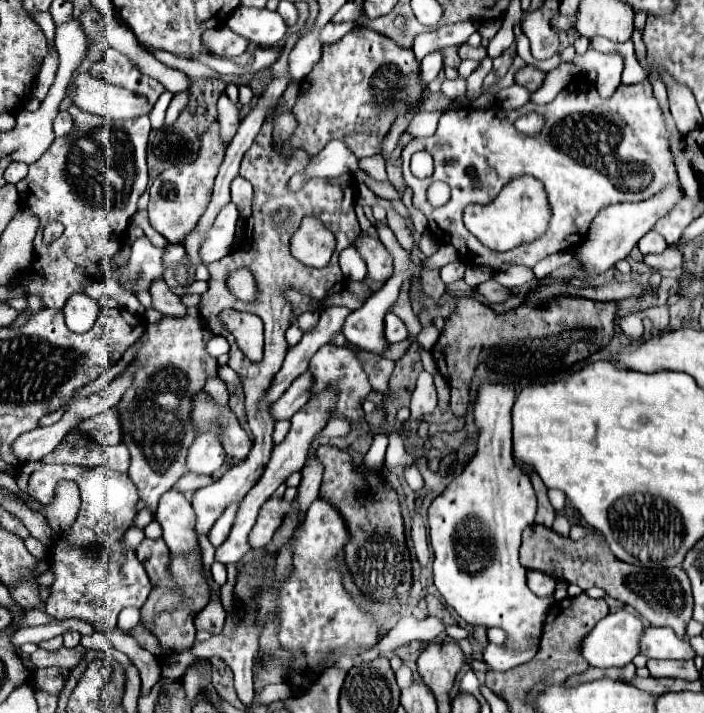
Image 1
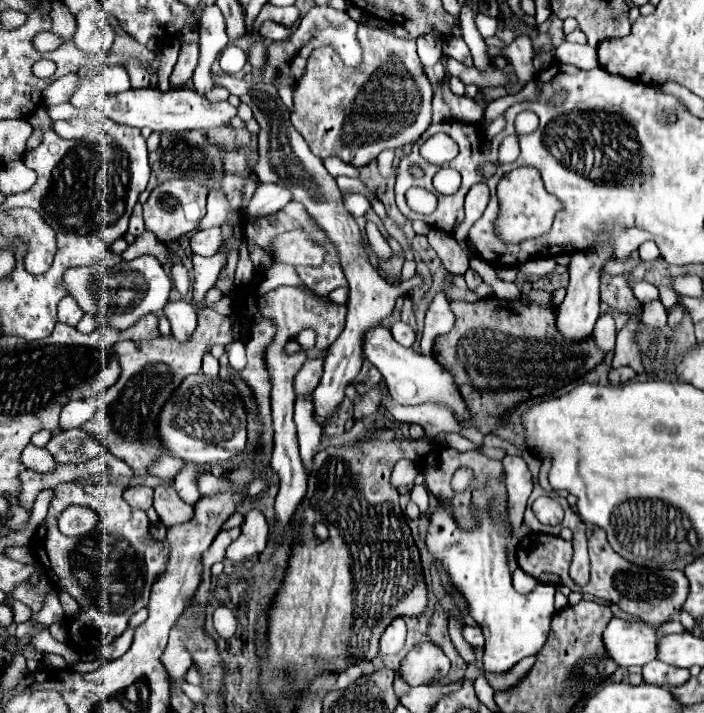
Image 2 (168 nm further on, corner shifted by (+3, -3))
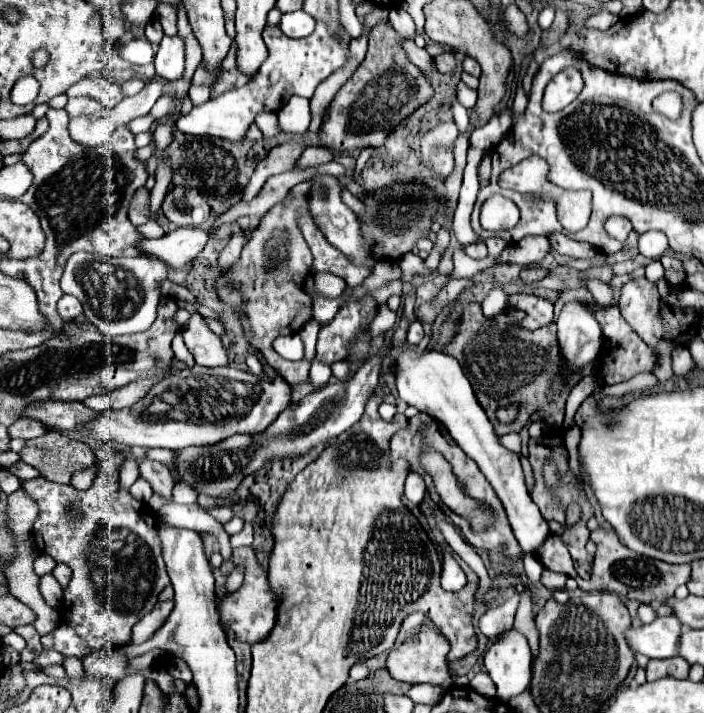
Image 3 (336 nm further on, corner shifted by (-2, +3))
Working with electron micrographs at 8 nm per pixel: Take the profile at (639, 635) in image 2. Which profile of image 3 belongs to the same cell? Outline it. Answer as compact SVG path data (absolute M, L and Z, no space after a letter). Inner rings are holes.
M673 615L659 617L649 625L641 625L637 629L631 627L627 631L627 641L633 647L633 651L643 653L649 659L677 657L681 627L681 621L677 621L677 617Z

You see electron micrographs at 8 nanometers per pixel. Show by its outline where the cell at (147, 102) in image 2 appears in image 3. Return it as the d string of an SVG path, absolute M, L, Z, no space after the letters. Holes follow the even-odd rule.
M319 21L317 29L303 39L291 39L287 37L279 25L267 25L263 31L265 45L269 49L269 59L265 65L257 71L257 75L243 87L235 91L225 91L223 95L209 99L201 107L193 107L193 111L185 117L179 117L177 129L187 135L209 135L209 137L221 137L227 141L241 141L245 139L247 129L255 123L255 115L261 111L279 111L291 95L299 97L313 97L315 87L331 75L335 69L345 65L347 51L349 51L349 35L345 29L341 29L343 41L337 43L329 35L329 29Z

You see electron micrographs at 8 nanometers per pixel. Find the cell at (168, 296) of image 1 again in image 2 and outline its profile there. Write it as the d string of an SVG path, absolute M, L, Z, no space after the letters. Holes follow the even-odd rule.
M168 301L164 305L164 315L172 325L172 335L180 341L190 339L196 329L196 309L188 301Z

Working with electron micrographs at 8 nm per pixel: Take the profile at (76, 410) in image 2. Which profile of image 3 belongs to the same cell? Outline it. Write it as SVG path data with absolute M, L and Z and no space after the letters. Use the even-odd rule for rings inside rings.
M91 395L91 397L85 399L83 403L85 403L87 407L91 407L93 411L101 413L101 411L105 411L105 409L109 407L109 397L107 397L107 395Z

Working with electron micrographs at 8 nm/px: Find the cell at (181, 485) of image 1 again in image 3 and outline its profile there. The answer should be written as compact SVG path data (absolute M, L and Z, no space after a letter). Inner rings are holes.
M21 461L15 463L9 468L9 471L14 474L16 477L18 477L20 480L31 480L37 477L40 477L39 471L35 469L34 467L31 467L30 465L27 465L26 463L23 463Z

